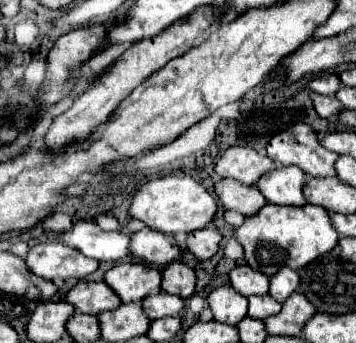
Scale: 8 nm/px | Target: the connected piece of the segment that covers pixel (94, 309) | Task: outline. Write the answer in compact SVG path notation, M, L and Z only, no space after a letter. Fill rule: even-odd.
M78 281L66 293L64 299L78 313L88 313L88 315L98 315L100 311L110 311L120 305L120 299L104 281Z

